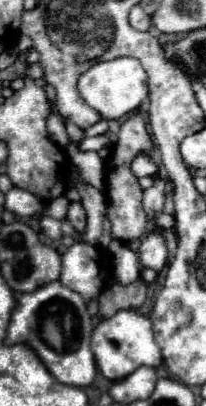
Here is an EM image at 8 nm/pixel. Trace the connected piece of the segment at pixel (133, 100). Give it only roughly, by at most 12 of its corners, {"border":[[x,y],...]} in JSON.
{"border":[[136,58],[96,62],[80,96],[104,118],[124,118],[148,96]]}

